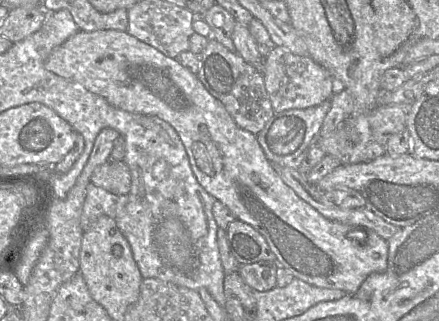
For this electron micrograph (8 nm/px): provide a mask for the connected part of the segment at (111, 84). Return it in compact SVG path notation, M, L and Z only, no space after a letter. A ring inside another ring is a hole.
M78 31L49 54L44 67L68 81L82 85L118 109L155 116L169 123L184 145L198 183L208 194L227 206L235 219L258 231L275 254L278 265L289 270L295 278L317 287L355 293L370 274L386 270L388 241L370 228L327 219L300 198L277 174L275 166L268 161L258 143L257 136L238 127L224 105L208 92L197 74L182 66L176 58L164 55L127 31Z

